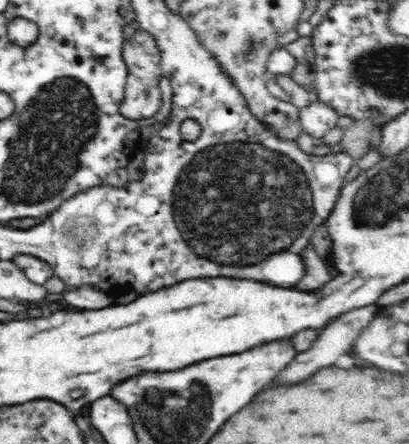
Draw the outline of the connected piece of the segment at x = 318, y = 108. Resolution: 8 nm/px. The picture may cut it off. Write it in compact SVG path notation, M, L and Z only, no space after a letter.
M314 101L300 109L301 130L319 140L328 130L337 127L339 115L329 104Z

